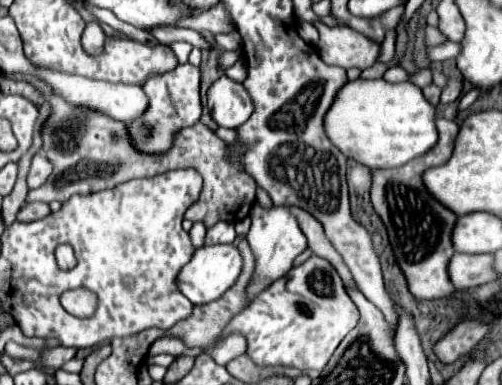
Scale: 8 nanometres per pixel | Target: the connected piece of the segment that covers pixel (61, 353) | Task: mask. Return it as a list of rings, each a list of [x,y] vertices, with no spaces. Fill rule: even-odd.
[[[56,346],[50,350],[50,364],[48,366],[54,366],[54,368],[60,368],[64,362],[72,360],[76,356],[76,348],[66,348],[66,346]]]

